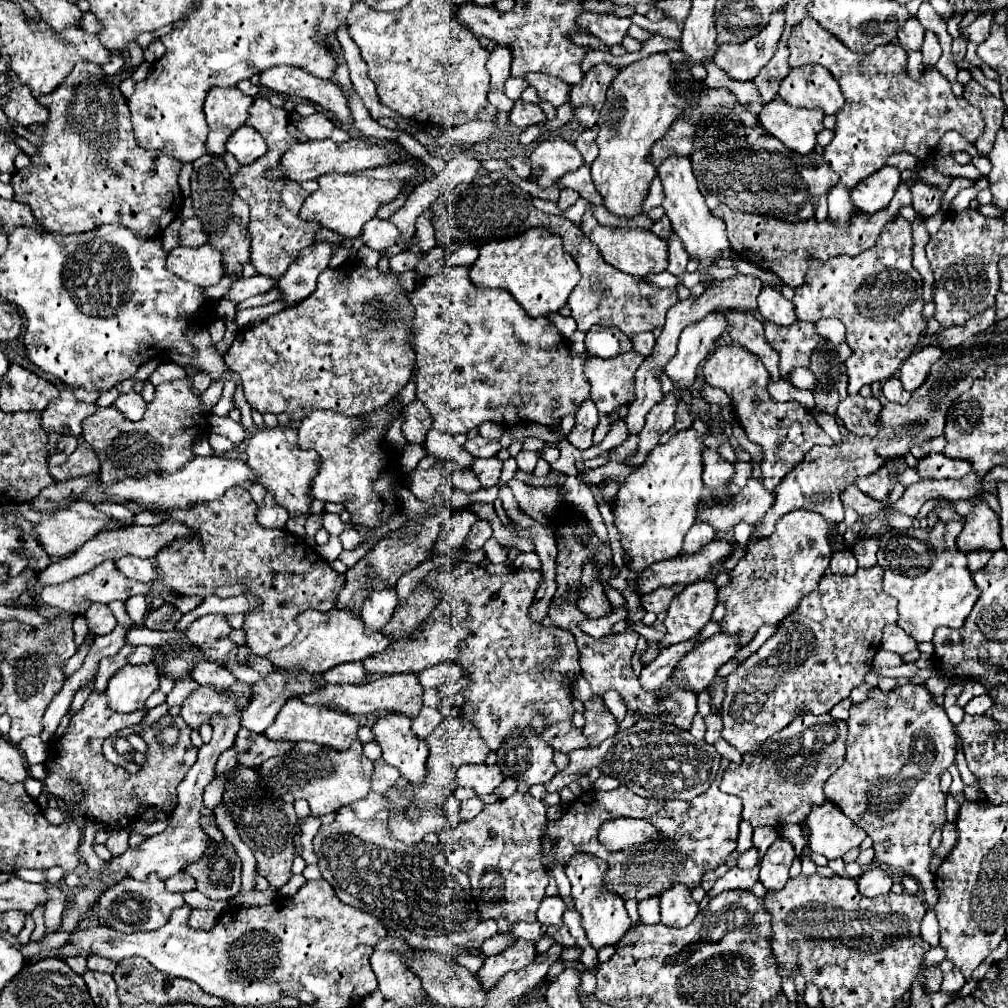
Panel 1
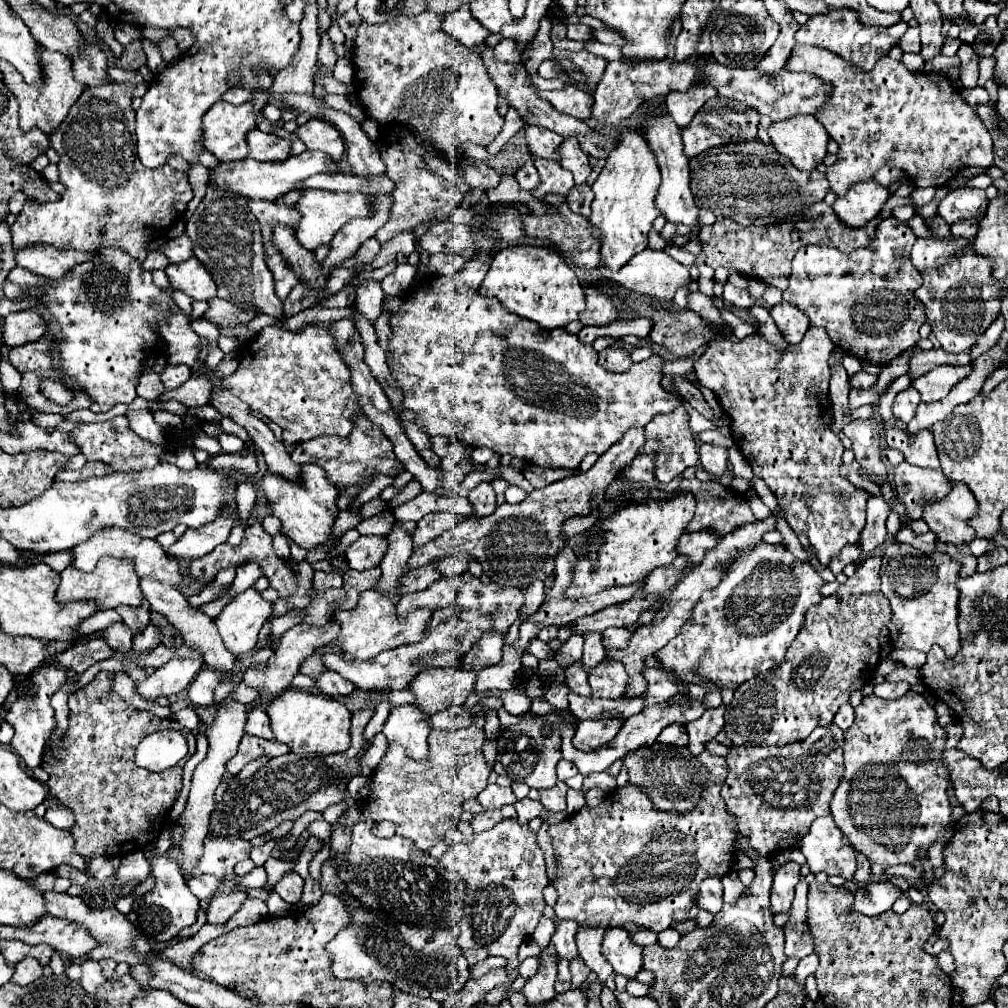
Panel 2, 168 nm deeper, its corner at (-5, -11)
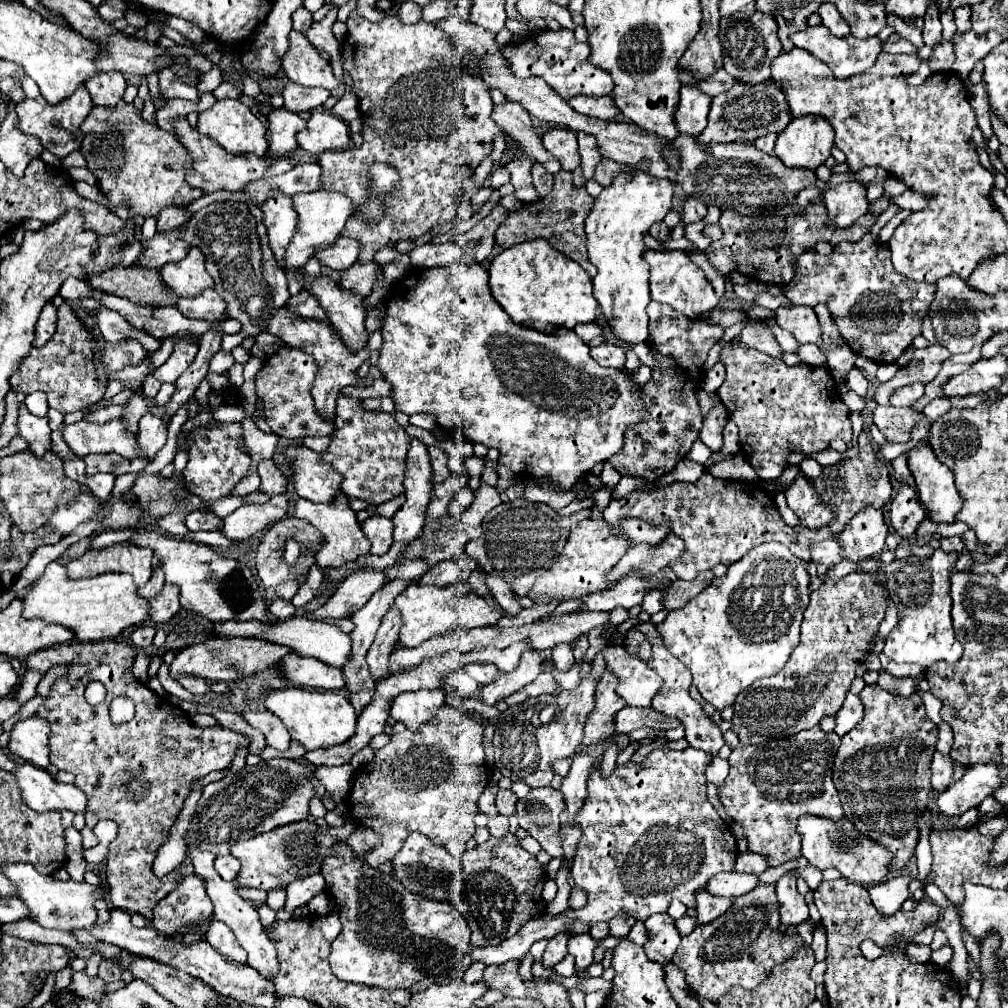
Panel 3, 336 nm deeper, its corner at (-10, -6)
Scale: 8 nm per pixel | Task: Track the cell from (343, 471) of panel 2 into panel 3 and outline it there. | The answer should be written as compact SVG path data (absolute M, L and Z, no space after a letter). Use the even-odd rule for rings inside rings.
M338 394L336 406L342 406L334 420L338 430L332 436L328 448L318 456L322 462L330 464L338 474L342 474L344 480L340 490L348 498L358 498L374 506L398 496L404 490L410 436L401 426L392 426L392 418L388 418L386 412L364 410L358 398Z

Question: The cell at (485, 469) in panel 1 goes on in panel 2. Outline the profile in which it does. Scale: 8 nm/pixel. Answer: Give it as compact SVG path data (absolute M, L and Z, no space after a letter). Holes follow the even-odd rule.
M489 483L477 485L469 493L469 503L473 505L473 515L475 517L487 517L487 515L491 515L495 511L495 507L497 507L493 487Z

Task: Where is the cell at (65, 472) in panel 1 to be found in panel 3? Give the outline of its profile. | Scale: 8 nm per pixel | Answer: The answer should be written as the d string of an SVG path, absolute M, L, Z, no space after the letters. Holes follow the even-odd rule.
M98 454L98 456L88 456L86 460L86 474L96 474L96 472L110 472L114 476L130 474L130 472L140 472L150 460L148 458L136 458L128 462L126 458L120 458L118 454Z

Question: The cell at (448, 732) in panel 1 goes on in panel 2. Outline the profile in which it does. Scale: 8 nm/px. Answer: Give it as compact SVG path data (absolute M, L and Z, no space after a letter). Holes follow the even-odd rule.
M469 725L465 729L433 729L429 733L429 757L427 763L415 763L407 759L403 747L397 743L387 745L387 751L371 775L371 787L365 801L365 809L373 821L395 823L395 833L407 837L417 849L427 851L441 841L447 831L459 825L461 805L467 799L475 799L491 773L483 757L485 731Z

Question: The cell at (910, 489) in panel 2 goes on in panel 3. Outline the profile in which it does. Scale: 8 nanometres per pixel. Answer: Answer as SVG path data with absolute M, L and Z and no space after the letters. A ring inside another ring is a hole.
M904 480L900 482L900 490L894 496L890 504L890 524L892 528L902 536L902 538L914 538L916 528L926 516L922 516L922 504L918 500L916 490L906 484Z

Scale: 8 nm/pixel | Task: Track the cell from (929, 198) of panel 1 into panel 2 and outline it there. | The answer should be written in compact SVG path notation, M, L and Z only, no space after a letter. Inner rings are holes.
M955 189L939 203L939 215L947 223L957 223L965 219L983 219L989 199L981 189Z

